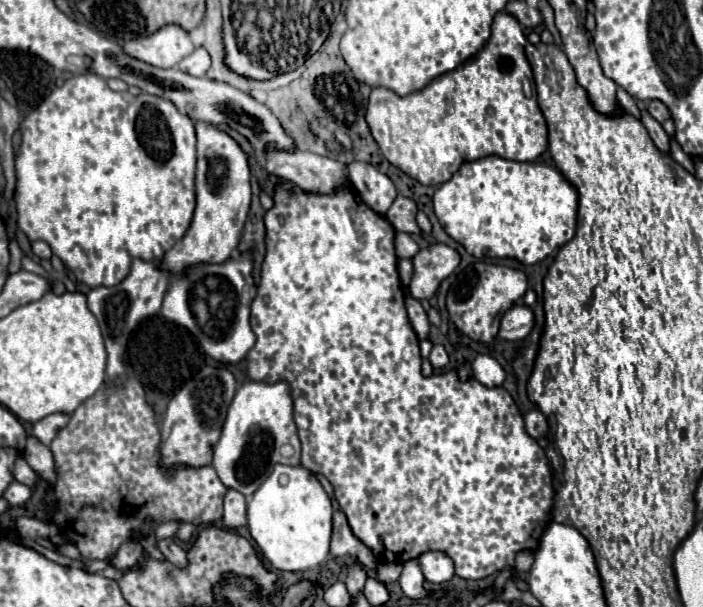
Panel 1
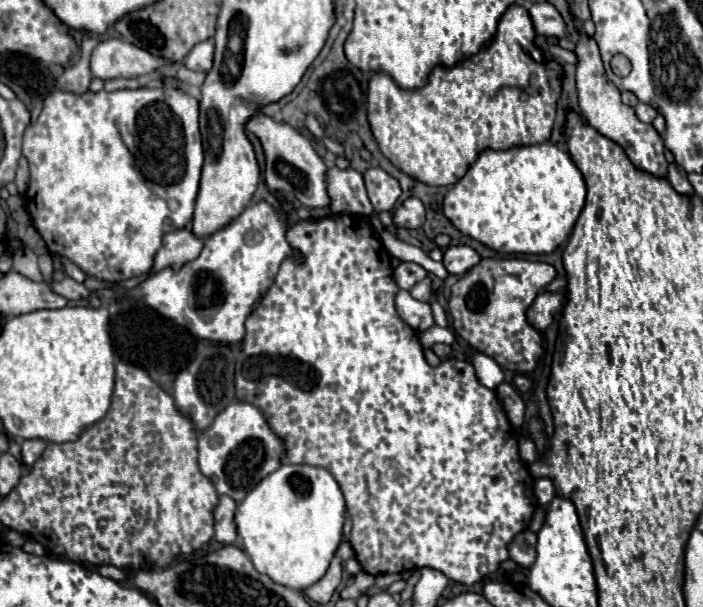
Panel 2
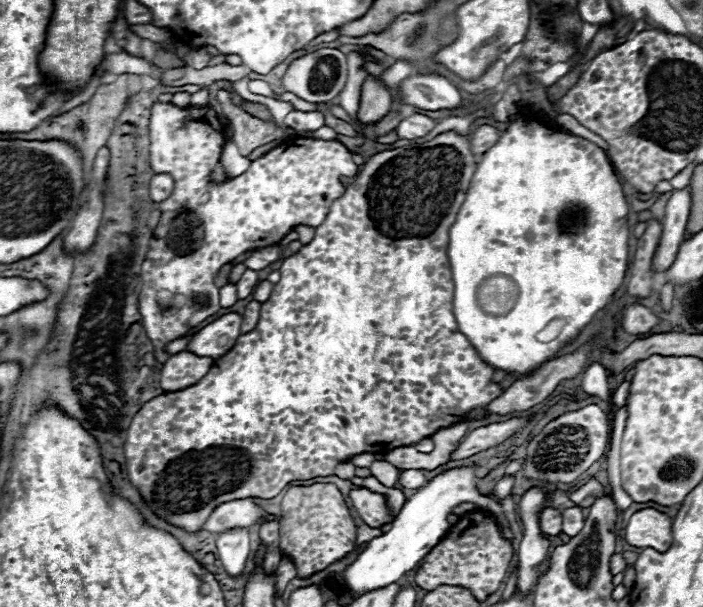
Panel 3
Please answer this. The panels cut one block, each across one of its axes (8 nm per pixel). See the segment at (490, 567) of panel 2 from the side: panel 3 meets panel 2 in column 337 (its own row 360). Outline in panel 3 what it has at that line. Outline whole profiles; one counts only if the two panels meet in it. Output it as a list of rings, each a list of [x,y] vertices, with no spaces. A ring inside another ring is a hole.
[[[454,130],[442,132],[426,142],[412,142],[400,146],[396,150],[384,150],[370,156],[356,180],[346,188],[346,192],[334,200],[326,220],[316,228],[314,238],[304,244],[296,254],[282,260],[280,266],[280,282],[274,286],[268,302],[262,304],[260,320],[254,332],[238,336],[234,348],[214,360],[210,372],[194,386],[178,392],[166,392],[142,404],[142,408],[134,414],[130,428],[126,430],[126,468],[128,480],[138,488],[144,502],[150,510],[178,526],[186,532],[200,532],[214,508],[218,504],[240,500],[240,498],[272,498],[280,494],[294,480],[310,480],[318,476],[332,476],[334,468],[340,462],[348,462],[356,454],[388,454],[394,448],[410,446],[420,442],[422,438],[432,436],[440,428],[448,428],[456,422],[464,420],[464,414],[476,406],[486,406],[494,398],[502,394],[502,388],[494,384],[490,378],[494,370],[486,366],[468,338],[458,330],[456,318],[452,312],[454,284],[448,262],[448,230],[456,220],[456,214],[464,202],[464,194],[476,170],[476,156],[470,152],[470,142],[466,136],[460,136]]]

